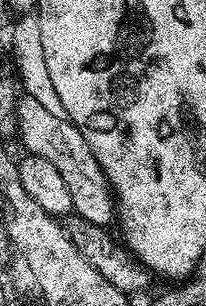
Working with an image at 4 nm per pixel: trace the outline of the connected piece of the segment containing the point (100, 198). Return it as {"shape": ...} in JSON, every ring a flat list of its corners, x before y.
{"shape":[[28,95,20,101,16,115,18,141,25,145,27,152,34,157,47,159,58,171,58,176,66,183,70,191,72,213,84,221,103,227,111,226,117,216,116,202,98,159,94,159,94,151,90,151,90,143,82,139,82,131,74,127,72,122,63,116,48,113,44,106,36,102,36,98]]}

